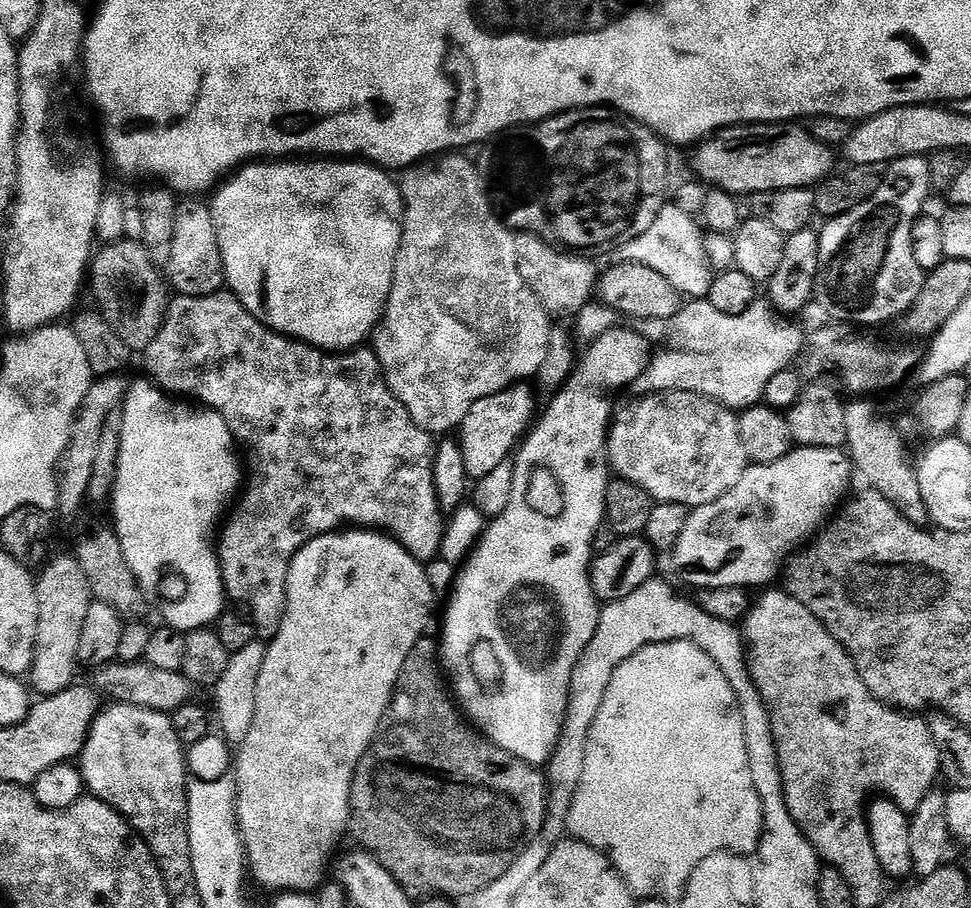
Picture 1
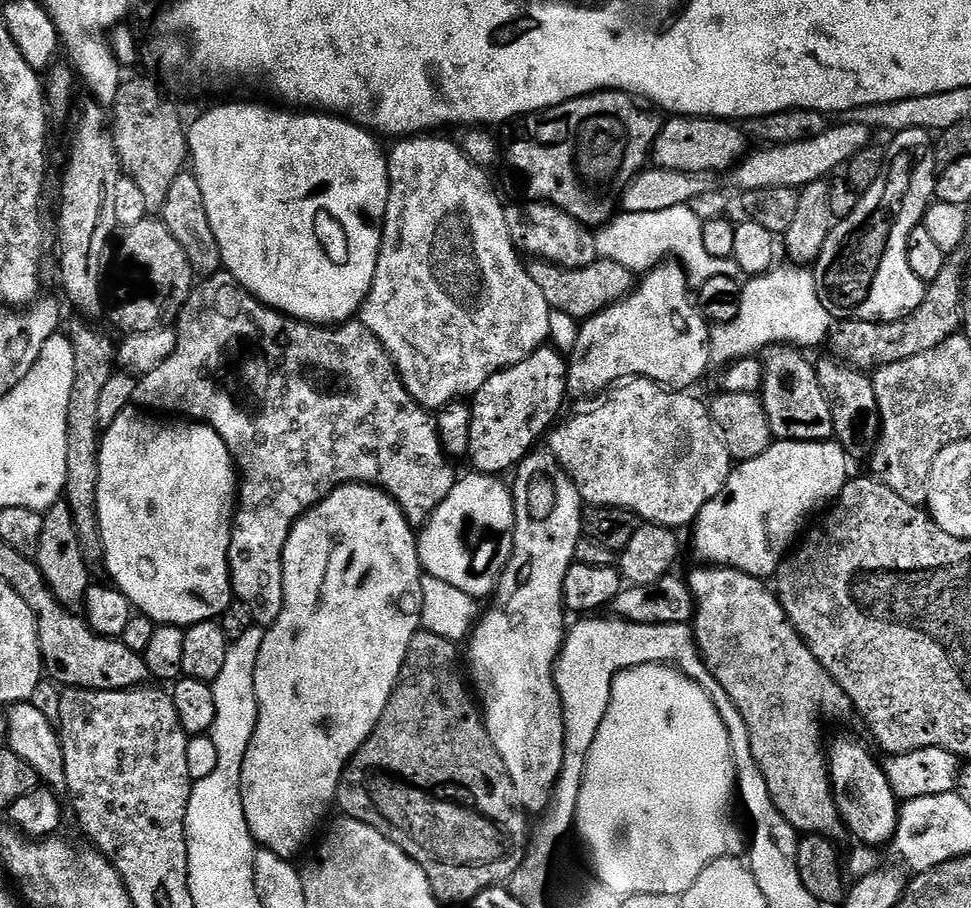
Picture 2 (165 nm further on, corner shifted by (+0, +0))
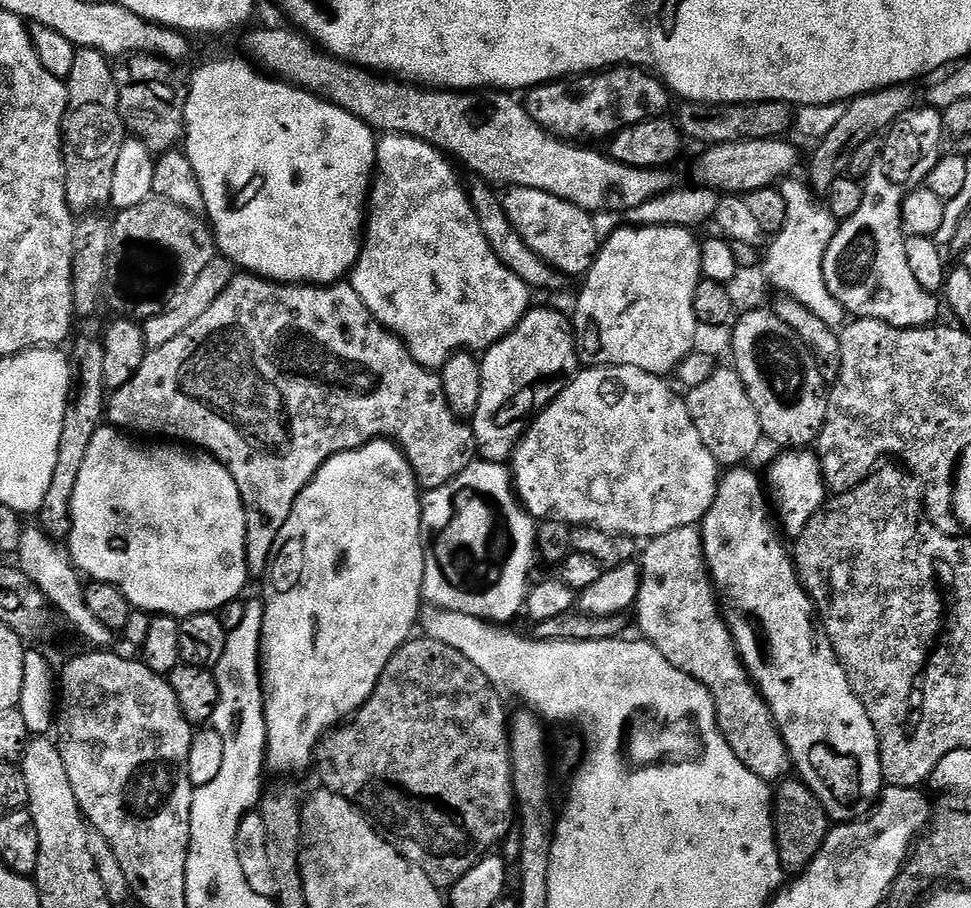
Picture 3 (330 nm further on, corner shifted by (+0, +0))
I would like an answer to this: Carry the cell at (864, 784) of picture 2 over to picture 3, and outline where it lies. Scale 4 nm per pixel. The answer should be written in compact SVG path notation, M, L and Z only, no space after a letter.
M732 466L720 477L720 483L716 485L716 497L710 506L708 513L704 515L702 521L702 535L704 538L704 557L708 563L708 575L713 588L716 589L716 599L720 602L720 614L728 623L728 629L732 635L732 640L736 643L736 652L740 655L740 661L744 663L744 668L748 671L753 684L760 689L762 698L768 704L768 709L772 715L772 720L776 724L776 729L782 734L782 738L788 747L788 755L792 757L792 763L799 779L808 785L816 797L822 802L829 817L836 822L851 822L867 817L869 813L877 807L885 787L882 766L880 765L880 739L876 736L874 722L870 722L870 714L866 714L866 706L858 698L858 694L853 690L852 684L848 681L846 670L841 666L840 659L836 657L836 651L832 648L830 638L824 633L821 621L818 619L815 604L808 596L808 591L800 584L800 579L796 573L793 553L786 545L780 541L780 536L776 533L776 528L771 524L772 516L768 513L770 500L766 495L766 484L748 469L748 466Z

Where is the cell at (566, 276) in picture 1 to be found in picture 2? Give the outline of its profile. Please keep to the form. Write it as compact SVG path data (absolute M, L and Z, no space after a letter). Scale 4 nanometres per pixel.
M512 202L505 207L506 223L509 232L512 235L512 241L521 253L529 252L529 257L546 260L549 264L556 264L559 268L585 268L587 264L596 261L596 238L593 229L580 224L572 217L571 214L565 212L562 208L556 208L553 204L543 202Z

